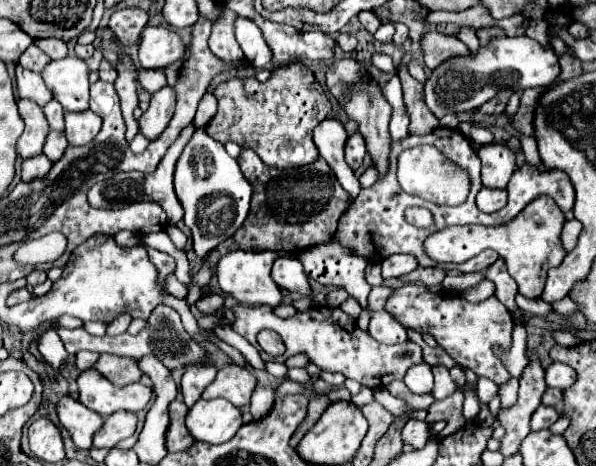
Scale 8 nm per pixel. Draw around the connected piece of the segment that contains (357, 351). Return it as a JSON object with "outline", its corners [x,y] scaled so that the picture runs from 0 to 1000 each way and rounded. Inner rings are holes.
{"outline":[[[389,655],[389,667],[396,676],[389,706],[396,715],[403,715],[409,727],[416,727],[436,758],[436,766],[443,775],[466,775],[477,779],[487,762],[497,758],[513,758],[520,766],[523,779],[530,779],[540,796],[570,796],[577,800],[584,813],[601,818],[604,826],[621,835],[628,830],[628,818],[638,822],[638,813],[654,809],[658,813],[674,813],[681,792],[708,779],[708,753],[698,736],[685,736],[685,740],[638,740],[634,732],[624,732],[624,723],[617,715],[611,715],[604,702],[594,697],[594,685],[584,680],[581,672],[574,672],[570,663],[557,663],[557,659],[523,659],[520,667],[510,672],[497,672],[487,685],[473,685],[466,676],[460,676],[453,655]],[[440,706],[456,706],[463,710],[477,740],[480,740],[480,758],[470,766],[453,766],[450,758],[443,758],[443,749],[433,740],[430,719]]]}

